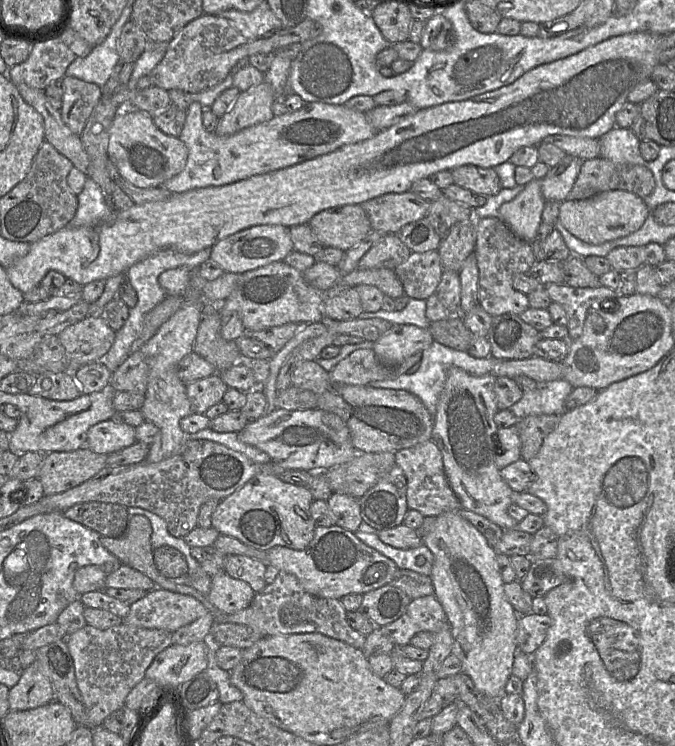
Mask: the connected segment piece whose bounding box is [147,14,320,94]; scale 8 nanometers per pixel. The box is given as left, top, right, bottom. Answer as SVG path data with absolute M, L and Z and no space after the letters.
M203 14L188 23L176 36L166 45L166 52L163 59L147 75L151 84L166 91L179 89L189 94L198 93L212 88L222 82L231 72L233 67L243 58L248 58L255 54L271 55L277 50L294 43L303 43L315 38L320 34L320 26L309 18L292 28L282 28L276 32L267 32L262 38L250 40L244 37L237 28L231 26L227 19L216 15Z

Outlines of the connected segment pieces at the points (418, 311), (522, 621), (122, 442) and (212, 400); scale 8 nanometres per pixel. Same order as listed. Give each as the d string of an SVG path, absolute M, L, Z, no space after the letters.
M409 298L407 306L401 311L363 312L358 318L379 318L393 325L410 324L420 328L429 328L431 322L426 317L426 301Z
M547 614L519 616L516 632L518 652L533 655L544 642L550 625L551 618Z
M101 421L88 430L86 445L93 452L109 455L135 443L135 428L113 421Z
M218 373L186 384L192 410L198 414L205 414L210 407L222 402L227 389L228 386Z

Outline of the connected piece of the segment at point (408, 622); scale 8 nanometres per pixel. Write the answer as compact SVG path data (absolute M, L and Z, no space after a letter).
M428 595L411 600L400 618L380 629L397 648L410 645L411 638L419 632L437 633L447 622L440 602L435 595Z

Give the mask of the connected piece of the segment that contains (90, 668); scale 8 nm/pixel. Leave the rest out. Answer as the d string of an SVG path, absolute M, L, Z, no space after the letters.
M124 622L105 630L87 624L67 635L66 643L85 707L85 723L78 725L96 728L102 726L109 714L124 707L126 697L146 677L146 671L154 658L172 645L172 632L137 627Z

